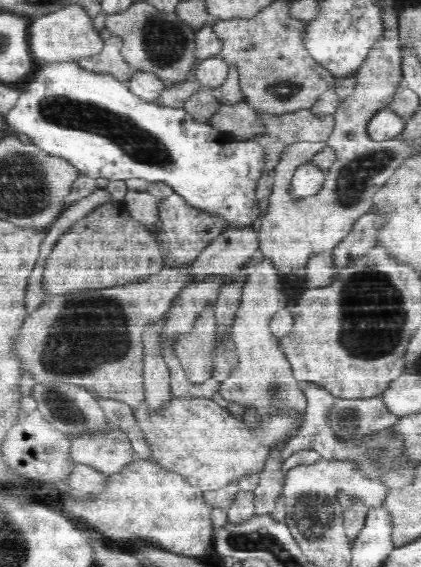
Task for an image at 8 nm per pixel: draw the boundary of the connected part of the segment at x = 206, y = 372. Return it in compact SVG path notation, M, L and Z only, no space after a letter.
M210 302L202 307L194 325L188 331L178 333L178 338L175 340L177 359L187 375L188 383L192 385L202 385L208 379L212 379L217 357L223 352L237 352L237 350L238 345L232 337L231 325L222 325L217 319L215 305Z

